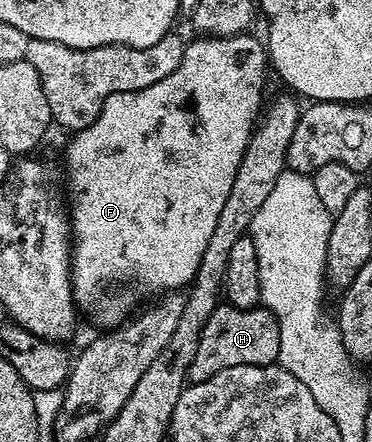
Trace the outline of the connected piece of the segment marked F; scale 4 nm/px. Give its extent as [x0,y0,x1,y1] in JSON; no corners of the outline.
[66,33,268,308]

